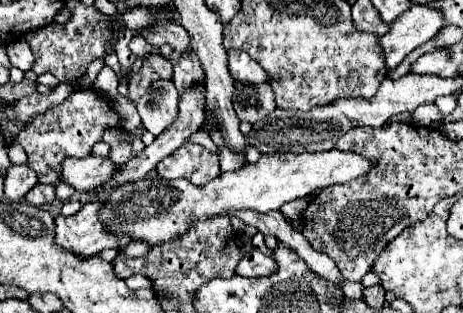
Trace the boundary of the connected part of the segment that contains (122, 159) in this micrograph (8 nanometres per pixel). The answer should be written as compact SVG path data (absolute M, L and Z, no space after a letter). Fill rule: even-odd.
M120 128L120 130L106 130L102 140L112 146L110 160L118 162L118 164L130 162L132 158L136 158L144 150L144 142L134 138L134 136L130 136L124 128Z

